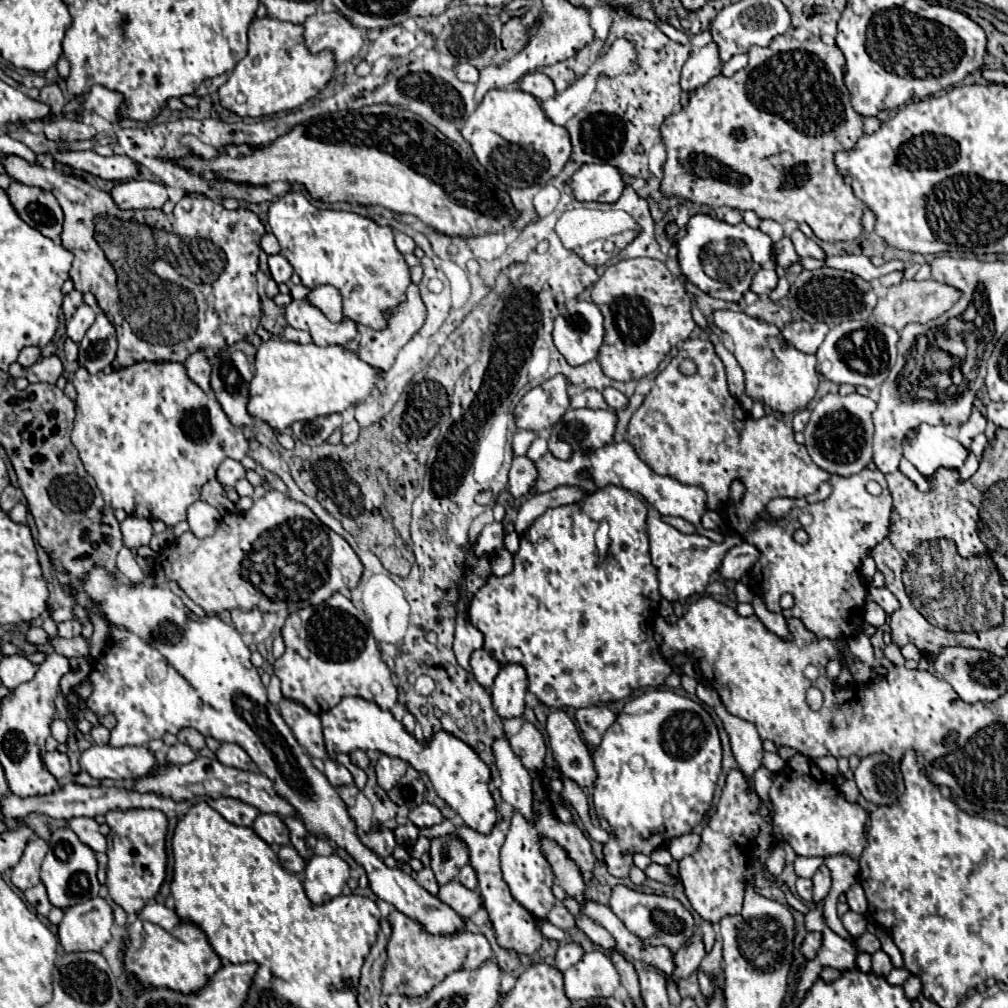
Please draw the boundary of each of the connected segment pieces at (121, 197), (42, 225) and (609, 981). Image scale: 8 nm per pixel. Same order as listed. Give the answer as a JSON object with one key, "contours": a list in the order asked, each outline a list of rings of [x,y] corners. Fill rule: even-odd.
{"contours":[[[[154,181],[118,183],[110,195],[120,209],[162,209],[168,201],[166,185]]],[[[14,181],[8,189],[10,203],[18,211],[18,215],[36,231],[46,235],[48,239],[60,243],[60,229],[64,223],[64,213],[50,191],[28,187],[20,181]]],[[[602,951],[586,953],[582,961],[564,971],[564,989],[572,1001],[612,997],[618,987],[620,975]]]]}

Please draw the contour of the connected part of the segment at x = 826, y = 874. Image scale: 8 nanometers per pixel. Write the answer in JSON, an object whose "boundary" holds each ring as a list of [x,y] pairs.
{"boundary":[[[820,865],[820,869],[816,871],[816,875],[812,877],[814,881],[814,903],[820,903],[832,885],[832,877],[830,877],[830,869],[826,865]]]}

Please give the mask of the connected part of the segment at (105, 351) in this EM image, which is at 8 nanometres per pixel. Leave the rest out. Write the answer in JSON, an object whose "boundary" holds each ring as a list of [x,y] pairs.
{"boundary":[[[104,313],[96,315],[94,325],[88,329],[80,343],[78,363],[90,373],[98,373],[114,361],[116,355],[116,327]]]}

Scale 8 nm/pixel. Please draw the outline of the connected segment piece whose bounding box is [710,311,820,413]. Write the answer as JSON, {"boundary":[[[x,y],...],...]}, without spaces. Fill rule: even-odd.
{"boundary":[[[714,311],[710,321],[734,341],[734,353],[738,353],[738,363],[746,377],[746,393],[752,399],[758,399],[782,413],[796,413],[814,399],[820,383],[816,357],[800,353],[798,349],[792,349],[792,345],[784,345],[784,337],[780,337],[776,325],[736,311]]]}

